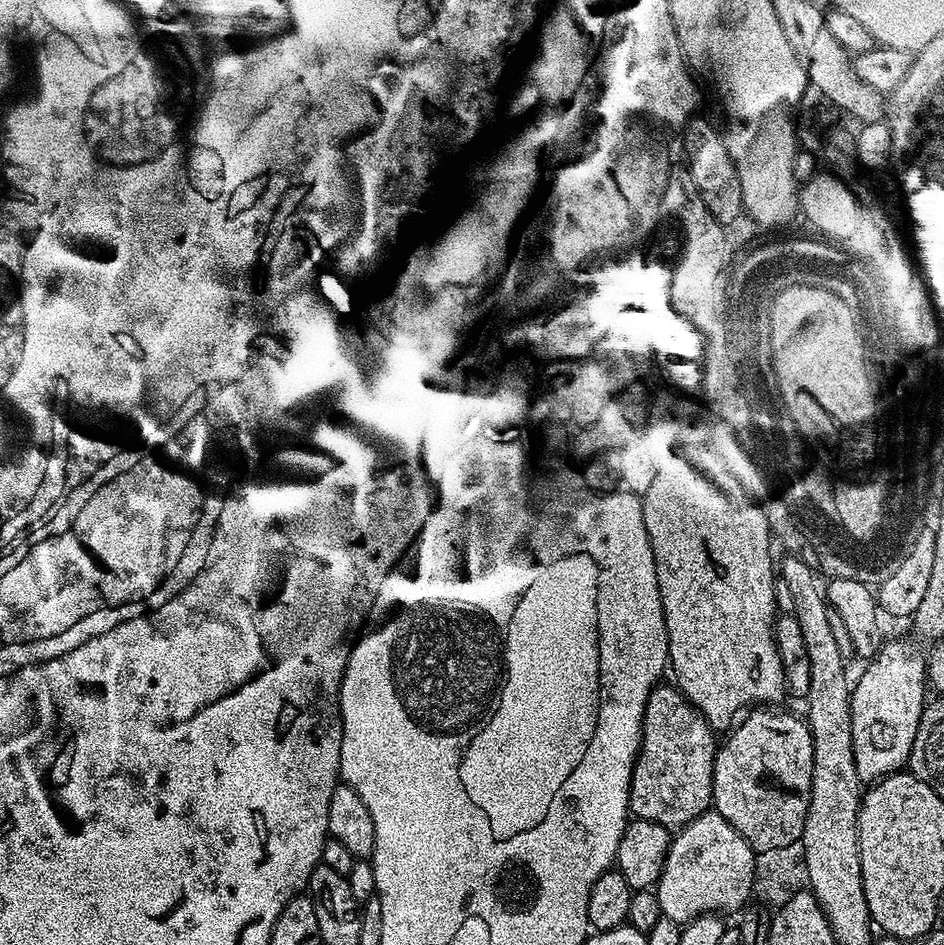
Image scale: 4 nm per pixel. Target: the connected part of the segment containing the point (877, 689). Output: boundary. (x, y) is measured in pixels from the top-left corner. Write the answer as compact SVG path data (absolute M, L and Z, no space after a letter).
M885 639L878 654L867 661L860 681L855 681L850 692L852 705L852 745L854 746L854 766L862 782L875 782L883 776L899 772L907 765L908 755L918 734L918 722L924 713L926 695L926 656L919 652L908 640Z

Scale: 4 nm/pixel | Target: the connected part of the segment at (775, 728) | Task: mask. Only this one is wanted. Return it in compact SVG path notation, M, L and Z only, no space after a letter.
M760 706L749 711L725 735L729 735L725 740L723 737L714 758L712 808L757 853L799 841L804 835L806 810L810 806L814 774L812 732L801 717L799 720L792 712L776 710Z

